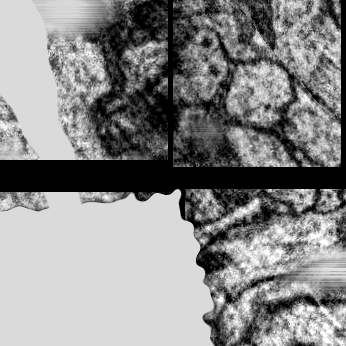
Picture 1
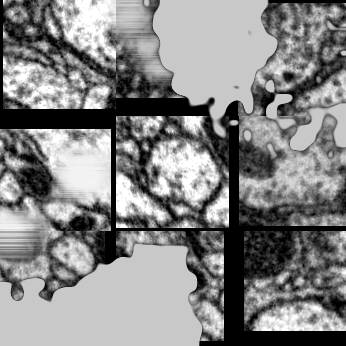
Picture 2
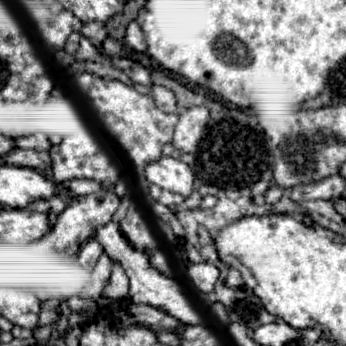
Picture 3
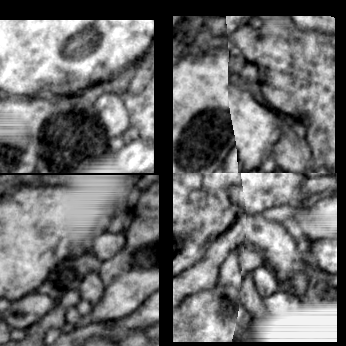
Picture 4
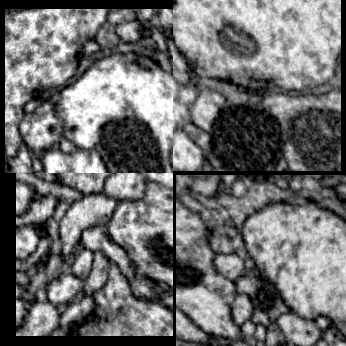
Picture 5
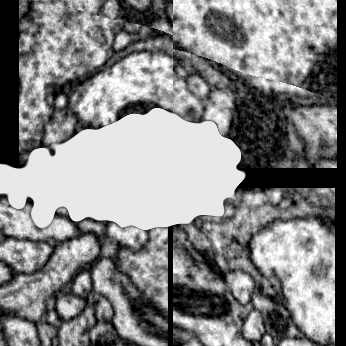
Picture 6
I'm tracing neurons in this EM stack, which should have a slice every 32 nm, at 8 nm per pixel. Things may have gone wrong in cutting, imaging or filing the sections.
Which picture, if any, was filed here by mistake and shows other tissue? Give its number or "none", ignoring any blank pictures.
1

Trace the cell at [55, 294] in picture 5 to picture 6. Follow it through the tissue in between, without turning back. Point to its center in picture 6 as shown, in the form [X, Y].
[70, 306]

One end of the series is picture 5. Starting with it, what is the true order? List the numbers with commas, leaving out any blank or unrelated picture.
5, 4, 3, 2, 6

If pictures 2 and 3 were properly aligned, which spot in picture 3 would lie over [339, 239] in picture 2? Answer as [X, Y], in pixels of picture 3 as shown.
[315, 153]

